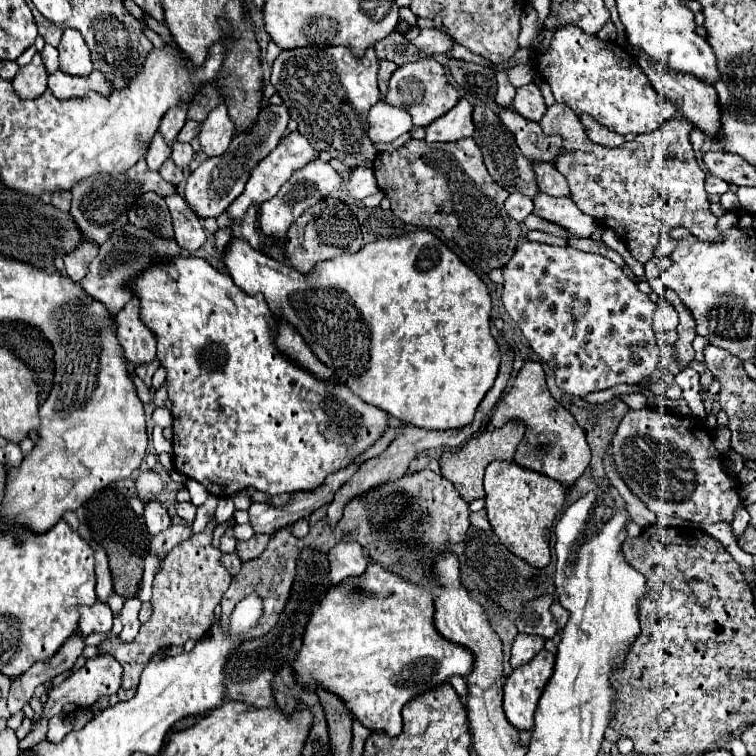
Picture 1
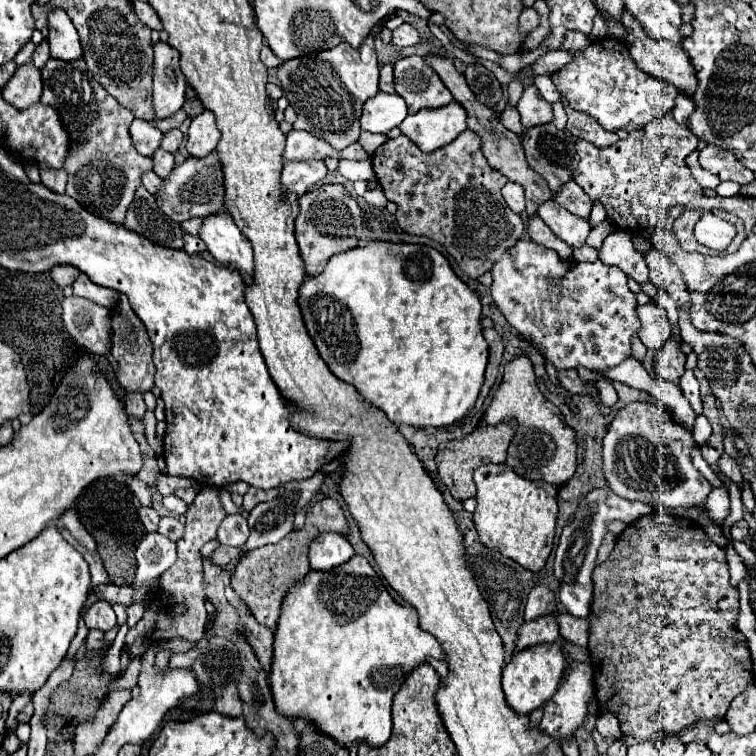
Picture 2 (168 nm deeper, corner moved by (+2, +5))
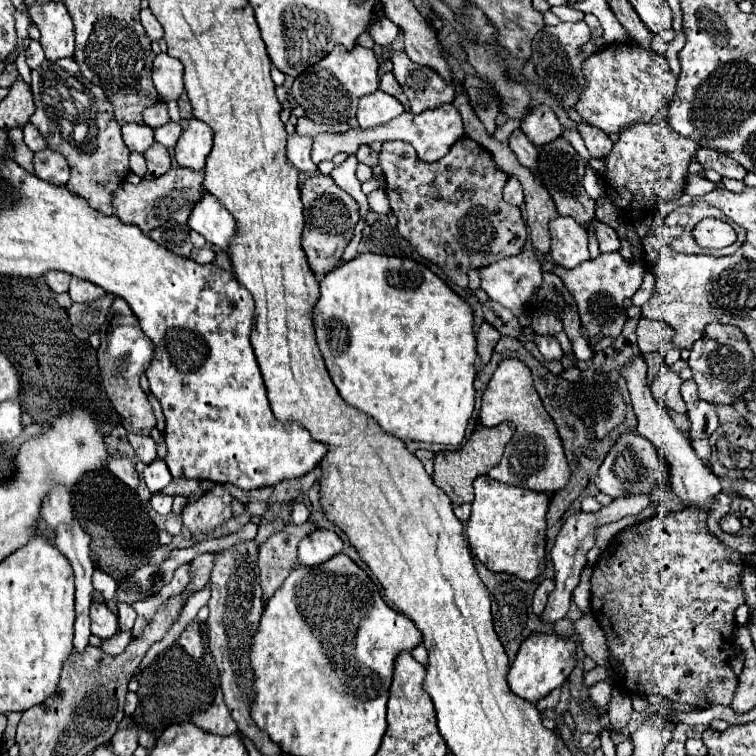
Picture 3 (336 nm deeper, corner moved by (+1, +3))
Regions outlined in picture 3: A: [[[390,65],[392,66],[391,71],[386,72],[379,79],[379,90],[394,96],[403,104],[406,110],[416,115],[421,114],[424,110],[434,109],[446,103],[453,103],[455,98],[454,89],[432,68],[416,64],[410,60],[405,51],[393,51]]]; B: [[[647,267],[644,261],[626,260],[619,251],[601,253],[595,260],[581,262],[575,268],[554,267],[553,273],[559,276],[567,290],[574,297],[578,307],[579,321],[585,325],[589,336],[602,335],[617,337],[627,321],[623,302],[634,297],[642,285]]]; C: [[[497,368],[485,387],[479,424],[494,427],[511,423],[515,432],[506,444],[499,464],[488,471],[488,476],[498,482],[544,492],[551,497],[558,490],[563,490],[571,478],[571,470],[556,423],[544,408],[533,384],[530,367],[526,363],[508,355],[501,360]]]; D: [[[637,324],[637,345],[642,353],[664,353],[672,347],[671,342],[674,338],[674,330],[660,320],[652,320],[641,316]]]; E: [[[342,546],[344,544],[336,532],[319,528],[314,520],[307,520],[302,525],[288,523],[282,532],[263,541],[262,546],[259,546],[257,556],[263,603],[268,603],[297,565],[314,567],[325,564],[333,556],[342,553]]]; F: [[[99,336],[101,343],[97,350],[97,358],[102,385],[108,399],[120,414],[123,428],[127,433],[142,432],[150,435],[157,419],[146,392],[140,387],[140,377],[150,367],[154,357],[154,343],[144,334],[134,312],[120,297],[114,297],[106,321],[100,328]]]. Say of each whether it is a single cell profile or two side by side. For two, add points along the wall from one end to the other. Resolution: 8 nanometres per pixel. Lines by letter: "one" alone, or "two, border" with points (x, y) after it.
A: two, border (391, 70), (408, 101), (408, 109)
B: one
C: one
D: one
E: two, border (318, 528), (314, 529), (298, 543), (297, 561), (299, 564)
F: one

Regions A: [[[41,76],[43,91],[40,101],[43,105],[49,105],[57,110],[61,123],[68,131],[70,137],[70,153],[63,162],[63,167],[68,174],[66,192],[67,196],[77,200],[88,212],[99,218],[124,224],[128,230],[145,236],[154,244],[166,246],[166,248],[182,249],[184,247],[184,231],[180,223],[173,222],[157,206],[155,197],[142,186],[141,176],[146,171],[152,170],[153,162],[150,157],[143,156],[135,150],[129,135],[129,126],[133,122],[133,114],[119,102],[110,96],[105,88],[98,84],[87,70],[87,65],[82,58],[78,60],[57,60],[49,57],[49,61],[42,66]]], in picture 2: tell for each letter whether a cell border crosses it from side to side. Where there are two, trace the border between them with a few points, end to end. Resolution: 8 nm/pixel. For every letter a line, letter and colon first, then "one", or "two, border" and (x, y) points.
A: two, border (141, 186), (134, 191), (123, 223)

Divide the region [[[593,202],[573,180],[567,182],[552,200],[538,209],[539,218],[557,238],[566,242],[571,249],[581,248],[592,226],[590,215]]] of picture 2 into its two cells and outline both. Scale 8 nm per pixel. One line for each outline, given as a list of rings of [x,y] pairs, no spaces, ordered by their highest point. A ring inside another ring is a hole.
[[[570,180],[570,182],[567,182],[561,192],[553,193],[552,199],[563,208],[566,208],[566,210],[570,210],[575,216],[590,222],[593,202],[590,201],[589,196],[575,181]]]
[[[549,200],[538,209],[539,218],[551,229],[557,238],[566,242],[571,249],[581,248],[592,226],[590,222],[575,216],[554,200]]]

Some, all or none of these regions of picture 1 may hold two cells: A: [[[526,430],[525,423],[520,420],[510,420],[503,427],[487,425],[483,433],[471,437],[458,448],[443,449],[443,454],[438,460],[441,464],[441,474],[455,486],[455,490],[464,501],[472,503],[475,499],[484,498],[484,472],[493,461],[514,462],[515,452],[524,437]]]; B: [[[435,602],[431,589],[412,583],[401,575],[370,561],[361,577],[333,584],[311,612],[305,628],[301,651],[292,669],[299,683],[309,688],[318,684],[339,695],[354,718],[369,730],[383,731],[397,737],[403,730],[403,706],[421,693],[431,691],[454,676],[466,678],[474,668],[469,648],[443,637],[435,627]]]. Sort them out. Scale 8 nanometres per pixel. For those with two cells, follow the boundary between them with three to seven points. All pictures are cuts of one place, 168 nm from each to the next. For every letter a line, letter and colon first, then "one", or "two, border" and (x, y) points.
A: one
B: one

